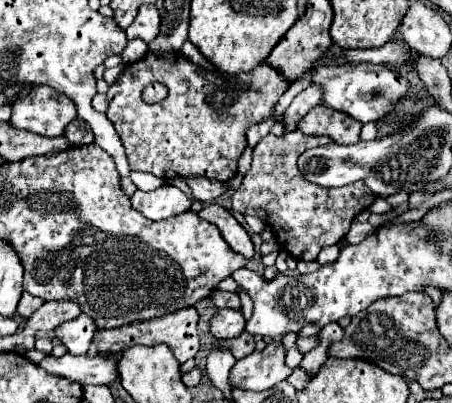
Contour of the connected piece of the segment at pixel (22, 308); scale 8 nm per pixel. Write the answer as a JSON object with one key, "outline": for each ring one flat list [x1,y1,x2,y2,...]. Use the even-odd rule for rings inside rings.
{"outline":[[23,292,21,300,19,300,19,306,17,306,17,314,19,314,21,318,29,320,29,318,31,318,31,314,33,314,41,304,43,304,43,300,41,300,41,298,31,296,29,292]]}

